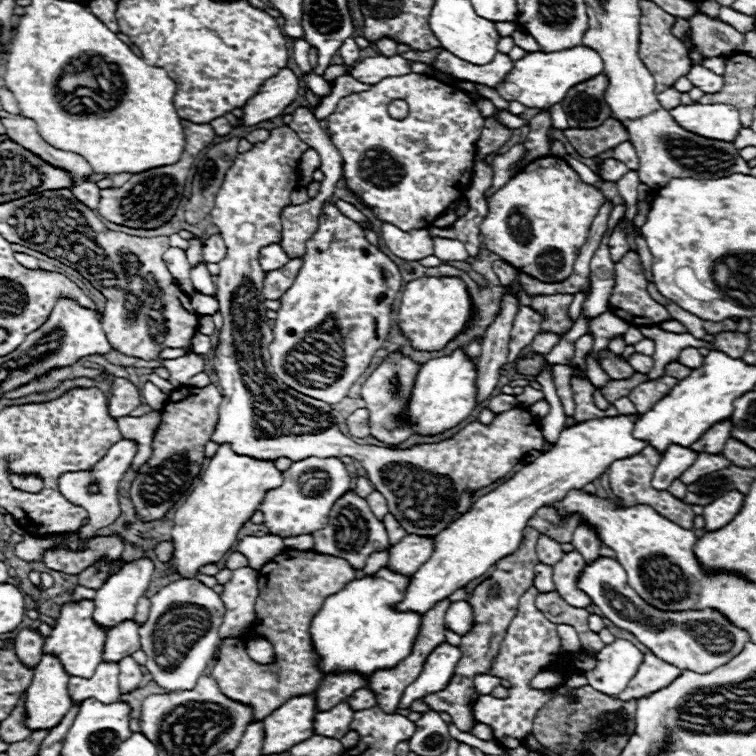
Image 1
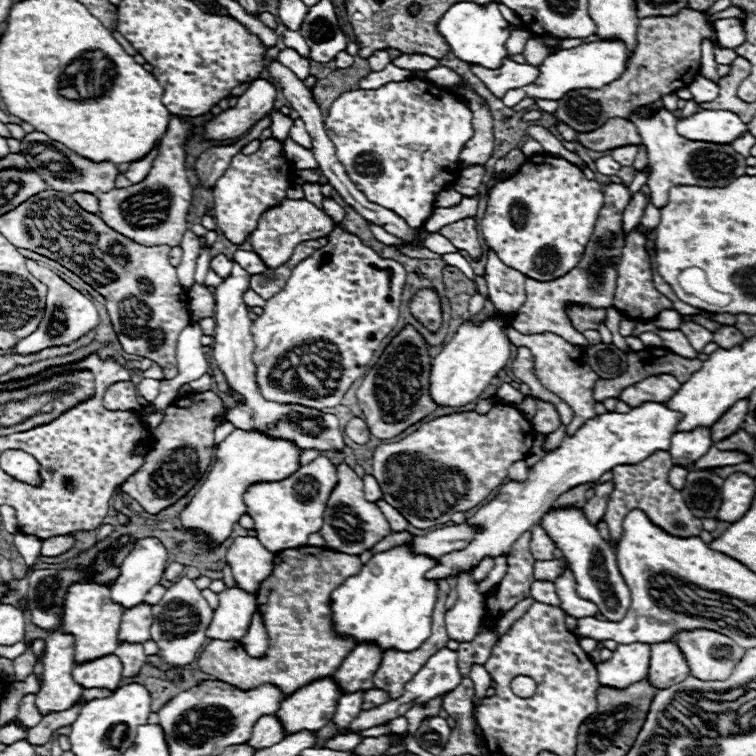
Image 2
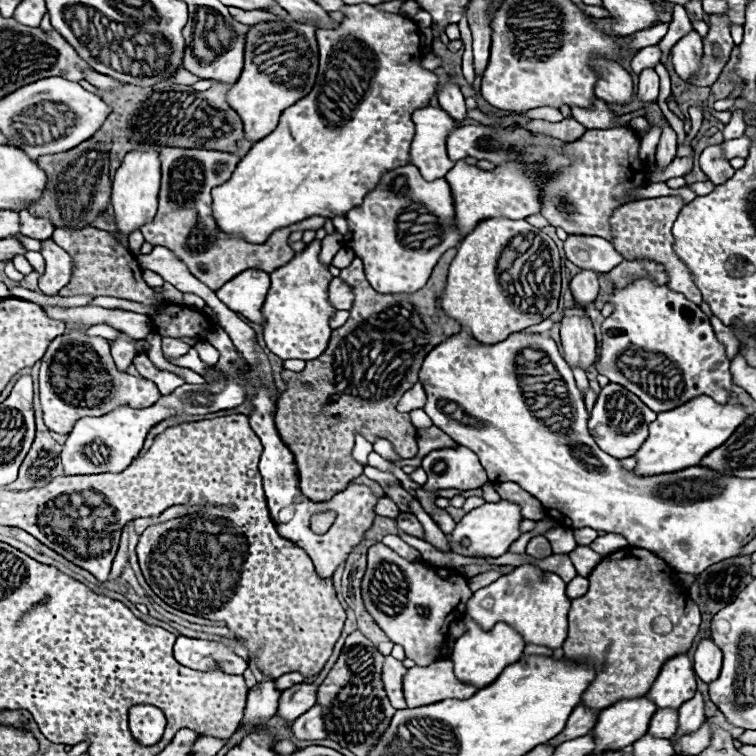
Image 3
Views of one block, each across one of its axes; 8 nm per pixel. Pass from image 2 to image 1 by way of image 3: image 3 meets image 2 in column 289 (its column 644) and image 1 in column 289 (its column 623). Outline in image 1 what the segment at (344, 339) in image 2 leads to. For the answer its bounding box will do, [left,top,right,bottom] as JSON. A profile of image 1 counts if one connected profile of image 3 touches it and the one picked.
[270,204,402,404]

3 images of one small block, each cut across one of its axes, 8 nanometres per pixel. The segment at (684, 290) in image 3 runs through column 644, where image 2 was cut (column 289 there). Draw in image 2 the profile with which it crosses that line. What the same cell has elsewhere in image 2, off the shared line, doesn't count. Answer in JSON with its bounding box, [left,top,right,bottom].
[248,199,334,268]

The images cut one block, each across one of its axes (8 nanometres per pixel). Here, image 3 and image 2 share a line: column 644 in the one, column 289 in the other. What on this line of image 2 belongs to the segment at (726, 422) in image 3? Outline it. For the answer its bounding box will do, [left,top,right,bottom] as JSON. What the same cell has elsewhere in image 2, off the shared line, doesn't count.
[180,428,302,542]

